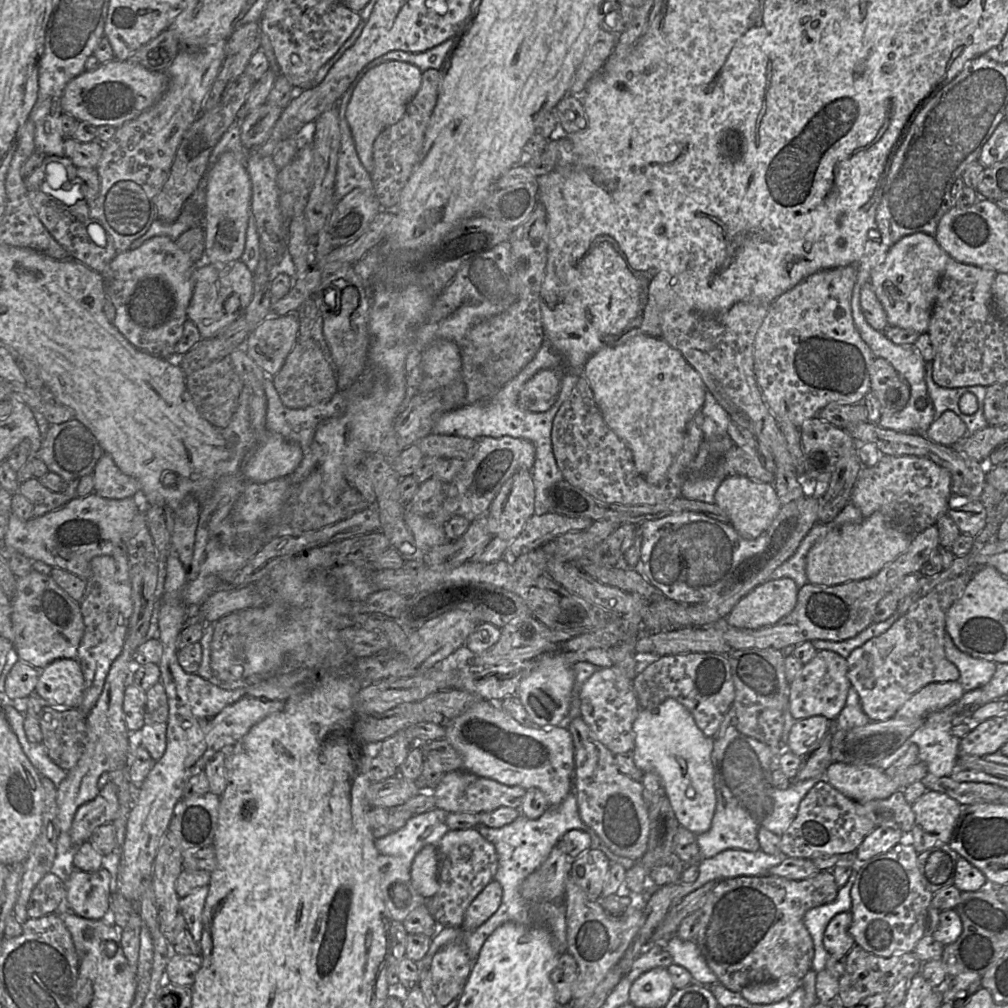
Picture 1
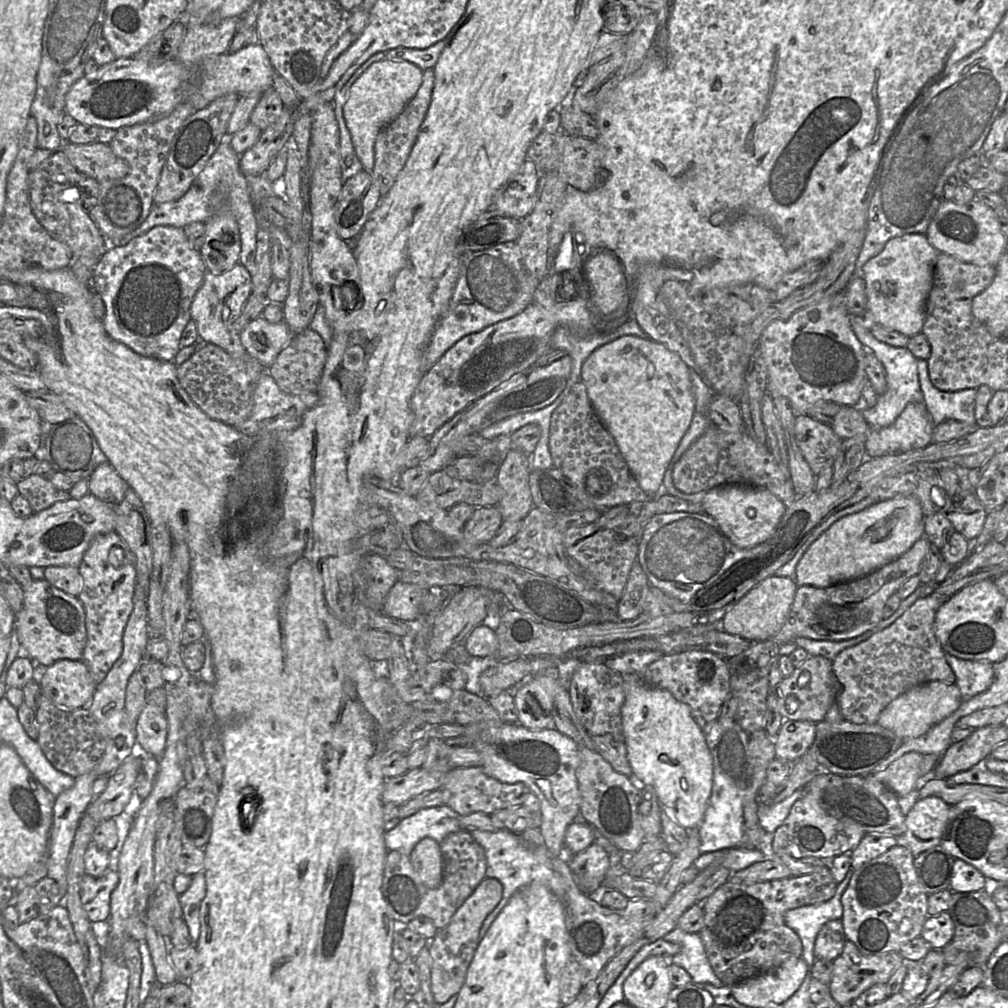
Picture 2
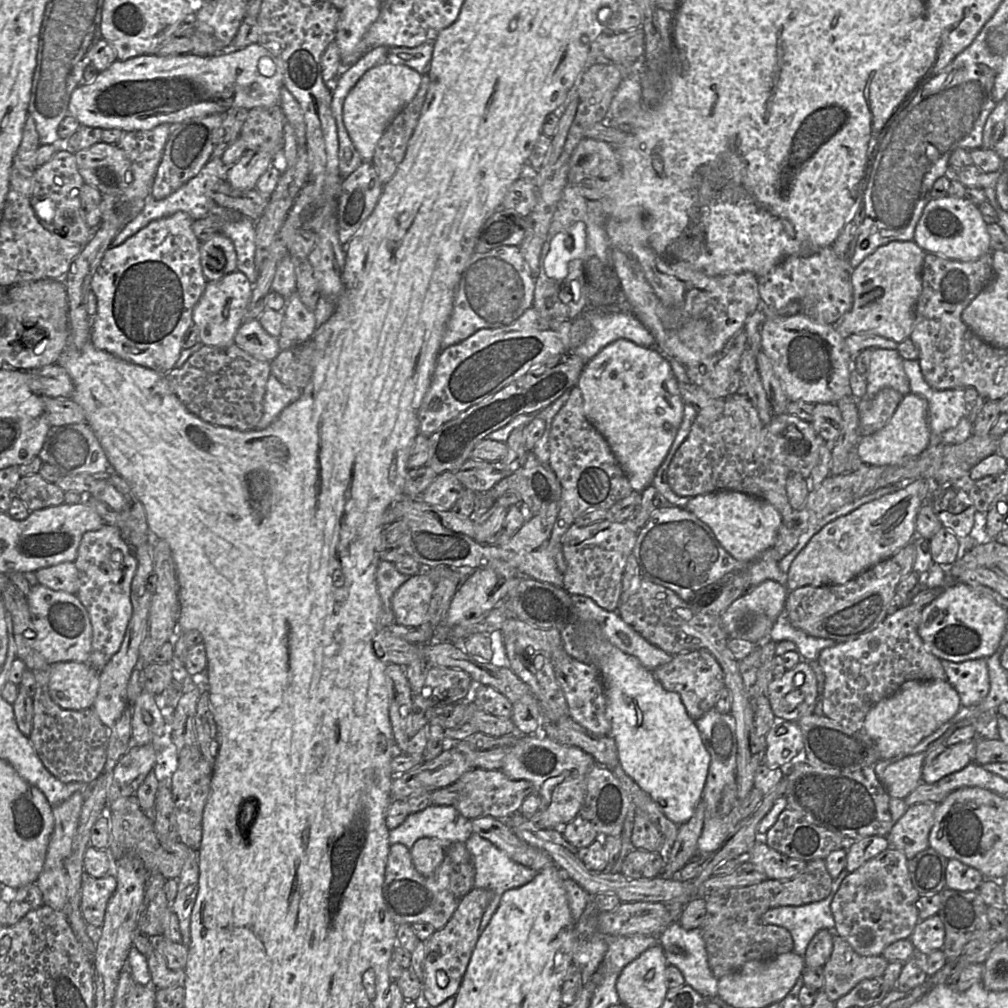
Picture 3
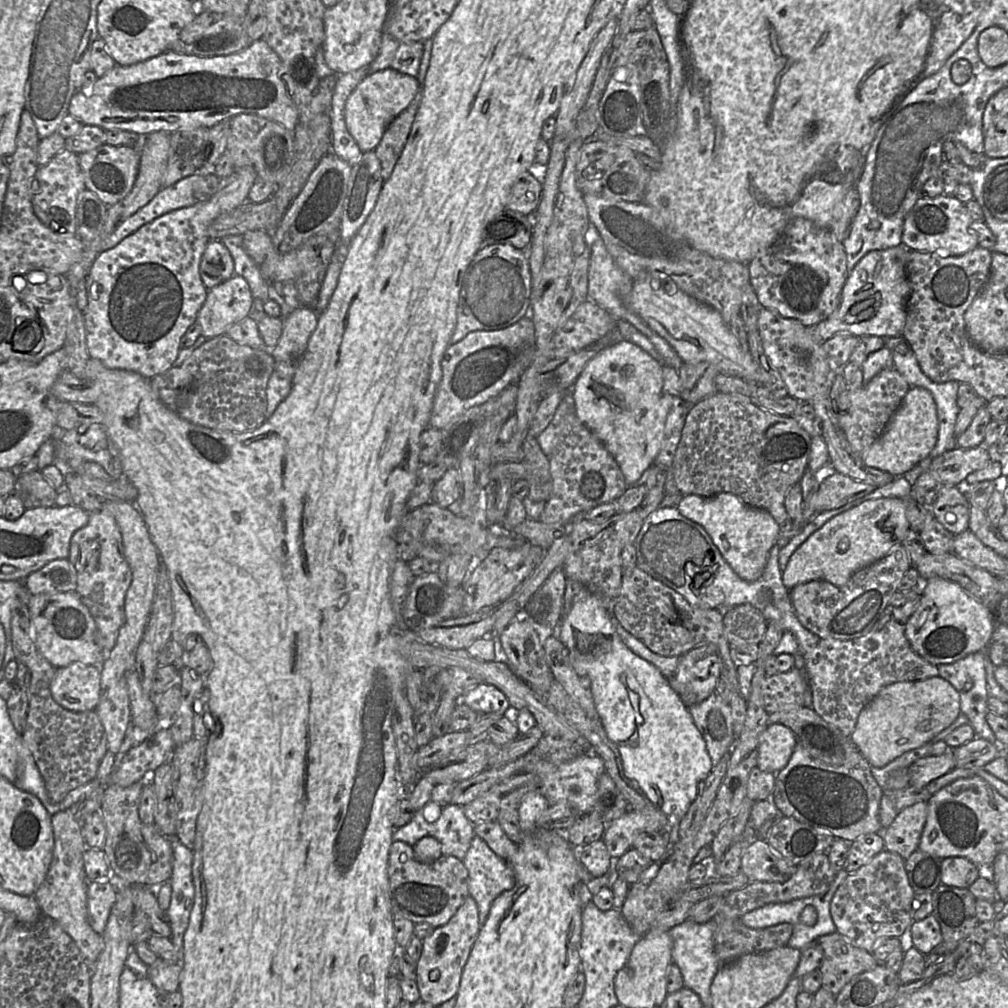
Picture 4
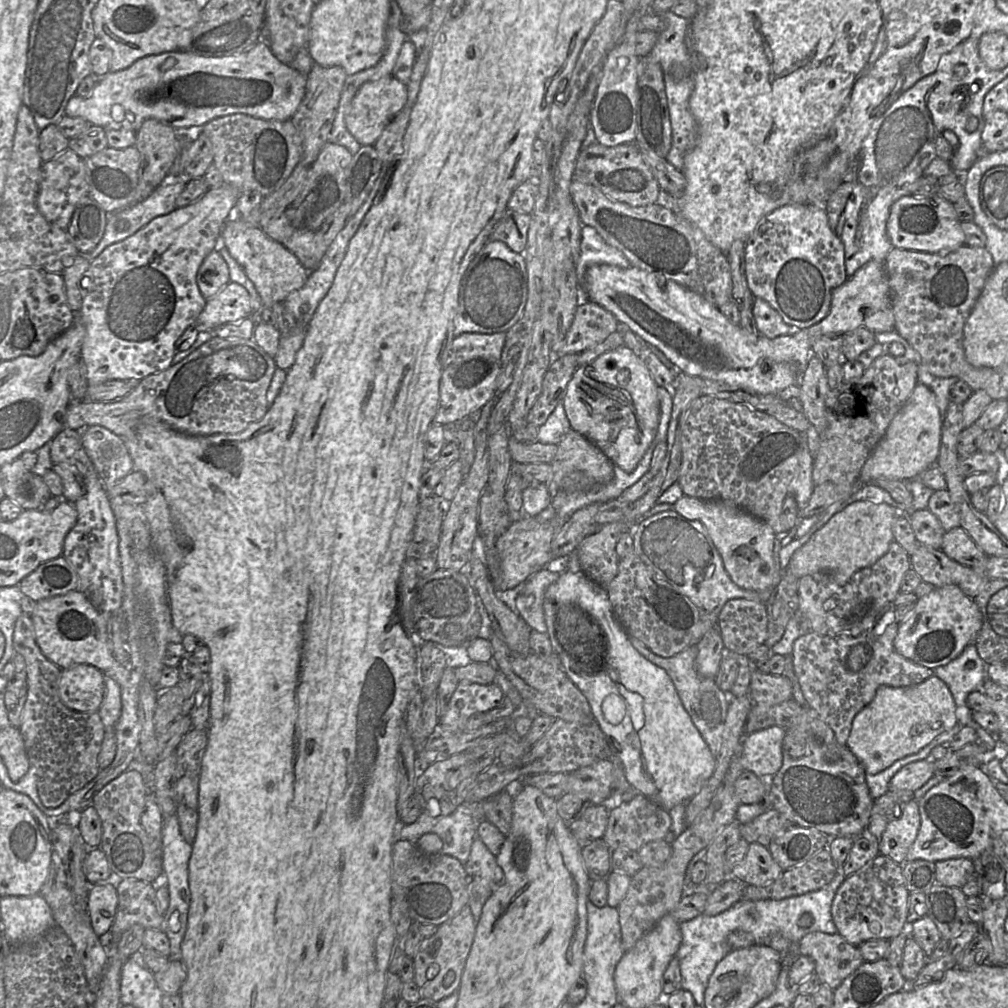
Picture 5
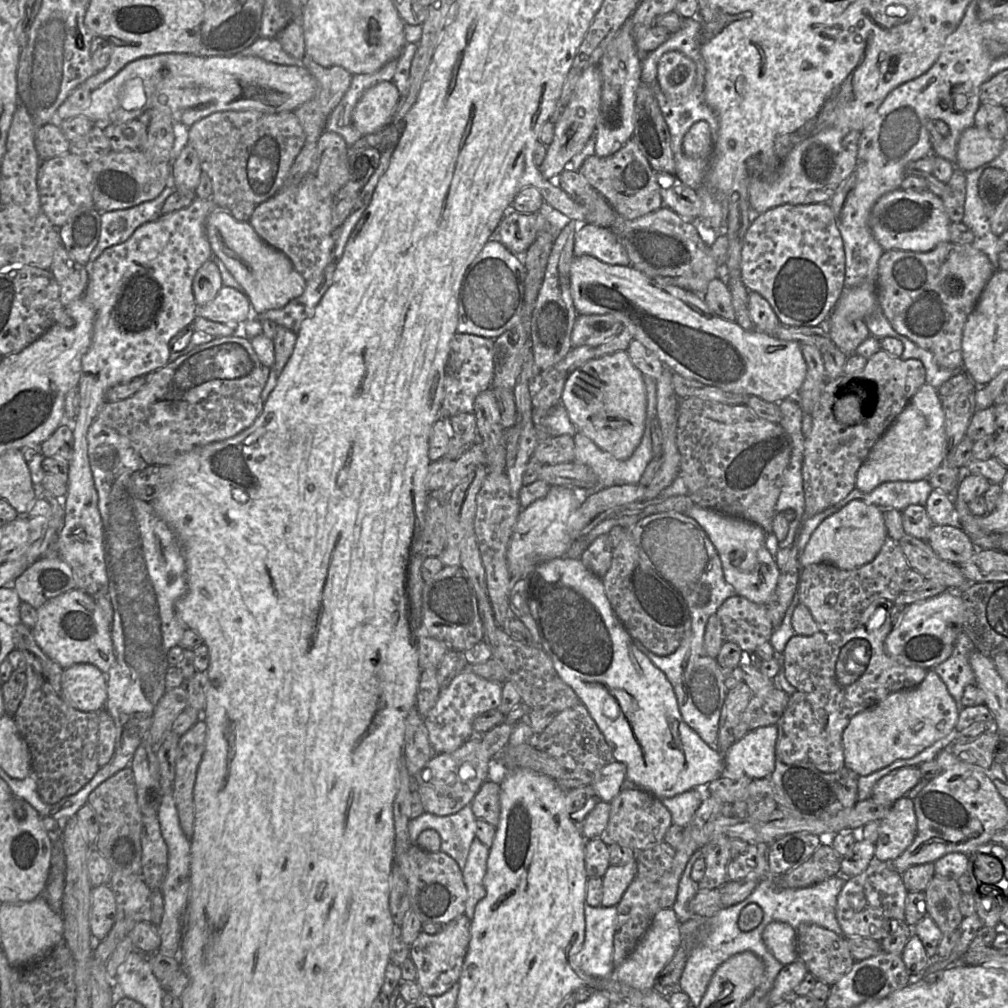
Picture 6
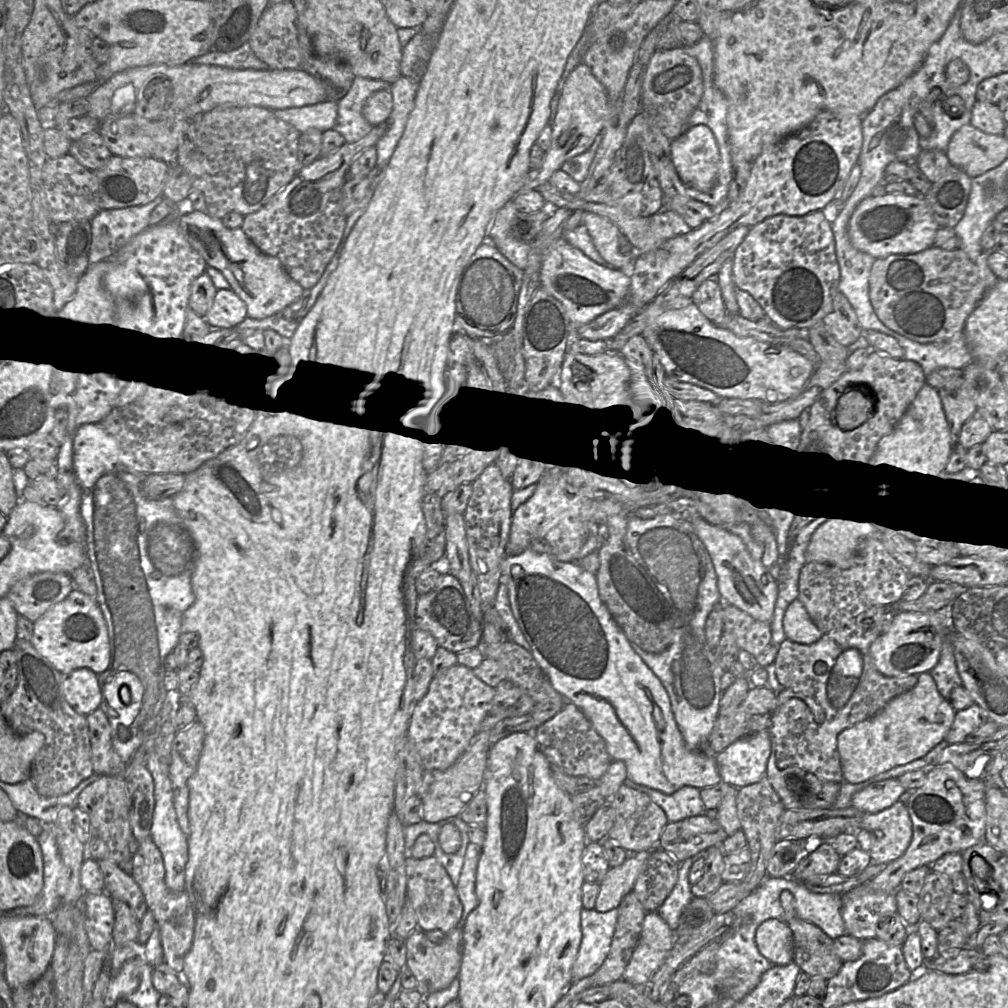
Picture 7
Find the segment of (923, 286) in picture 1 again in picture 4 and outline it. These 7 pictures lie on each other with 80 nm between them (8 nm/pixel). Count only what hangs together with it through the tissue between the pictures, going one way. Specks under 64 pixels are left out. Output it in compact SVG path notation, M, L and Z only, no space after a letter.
M900 244L866 254L850 272L841 292L838 308L825 320L806 327L810 338L817 343L841 333L857 337L872 335L900 337L906 322L906 306L911 286L906 273L906 261L911 250Z

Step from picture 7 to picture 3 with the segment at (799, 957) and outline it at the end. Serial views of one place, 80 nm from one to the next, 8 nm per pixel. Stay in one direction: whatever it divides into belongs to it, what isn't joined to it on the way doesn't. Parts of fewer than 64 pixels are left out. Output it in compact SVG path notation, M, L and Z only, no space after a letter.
M834 933L832 953L823 966L823 990L835 1002L860 981L883 976L888 963L882 955L857 953L845 939Z

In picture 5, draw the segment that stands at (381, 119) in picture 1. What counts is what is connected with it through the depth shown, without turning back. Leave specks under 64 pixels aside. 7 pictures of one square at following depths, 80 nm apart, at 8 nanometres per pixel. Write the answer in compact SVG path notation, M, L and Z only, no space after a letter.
M393 75L363 83L354 95L345 116L350 134L361 145L374 145L387 124L404 108L407 102L407 85Z

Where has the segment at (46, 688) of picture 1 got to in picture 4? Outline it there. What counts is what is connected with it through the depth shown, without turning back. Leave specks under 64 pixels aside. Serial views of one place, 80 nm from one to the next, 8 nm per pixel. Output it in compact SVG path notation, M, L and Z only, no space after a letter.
M72 662L56 668L50 690L53 699L67 710L93 711L100 698L100 672L96 666Z

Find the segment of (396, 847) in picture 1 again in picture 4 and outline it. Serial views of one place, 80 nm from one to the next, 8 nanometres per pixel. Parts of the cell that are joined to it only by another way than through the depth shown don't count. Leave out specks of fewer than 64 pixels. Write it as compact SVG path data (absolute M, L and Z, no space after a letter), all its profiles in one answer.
M430 802L424 808L417 810L408 823L395 828L392 839L393 841L403 841L410 846L414 846L422 837L432 836L440 842L442 855L451 855L462 861L474 835L474 824L466 817L463 806L449 804L441 808L437 803Z

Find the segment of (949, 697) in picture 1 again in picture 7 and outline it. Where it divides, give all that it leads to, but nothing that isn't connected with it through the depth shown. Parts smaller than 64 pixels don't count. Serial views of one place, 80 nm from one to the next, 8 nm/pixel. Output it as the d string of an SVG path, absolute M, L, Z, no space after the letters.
M919 674L917 684L912 689L891 699L873 717L856 723L838 735L843 781L861 783L923 757L945 739L955 713L951 703L939 693L931 674Z

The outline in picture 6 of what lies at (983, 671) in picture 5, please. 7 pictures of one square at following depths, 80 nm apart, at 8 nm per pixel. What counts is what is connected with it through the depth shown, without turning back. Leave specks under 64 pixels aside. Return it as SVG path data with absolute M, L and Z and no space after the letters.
M961 632L957 637L952 654L932 668L945 683L959 712L964 708L961 698L965 687L976 683L975 674L969 663L970 654L974 650L976 648L972 640L964 632Z

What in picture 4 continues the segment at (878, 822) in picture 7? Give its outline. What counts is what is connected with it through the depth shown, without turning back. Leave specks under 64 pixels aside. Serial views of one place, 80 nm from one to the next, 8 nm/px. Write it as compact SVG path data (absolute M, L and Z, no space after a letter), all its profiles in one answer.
M925 801L917 802L899 812L891 825L882 831L884 850L896 853L907 860L918 850L927 813L928 804Z

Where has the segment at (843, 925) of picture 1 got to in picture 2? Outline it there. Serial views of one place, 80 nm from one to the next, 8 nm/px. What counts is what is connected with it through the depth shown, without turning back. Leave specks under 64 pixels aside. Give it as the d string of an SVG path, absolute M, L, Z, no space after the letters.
M841 919L825 923L817 934L814 944L816 960L831 960L837 958L843 951L846 937Z

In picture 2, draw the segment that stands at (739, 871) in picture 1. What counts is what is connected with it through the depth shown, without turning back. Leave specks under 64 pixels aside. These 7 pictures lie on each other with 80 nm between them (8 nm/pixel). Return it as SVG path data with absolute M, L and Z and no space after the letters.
M734 847L709 853L701 853L694 862L694 865L701 871L710 864L717 863L720 867L725 867L734 873L756 862L768 860L769 856L770 854L764 854L754 847Z

